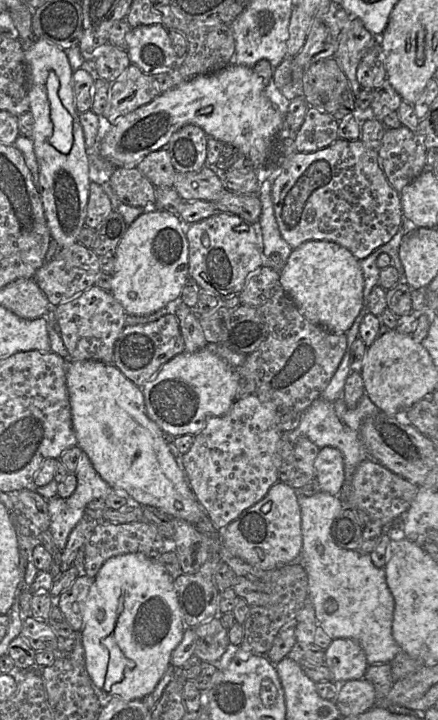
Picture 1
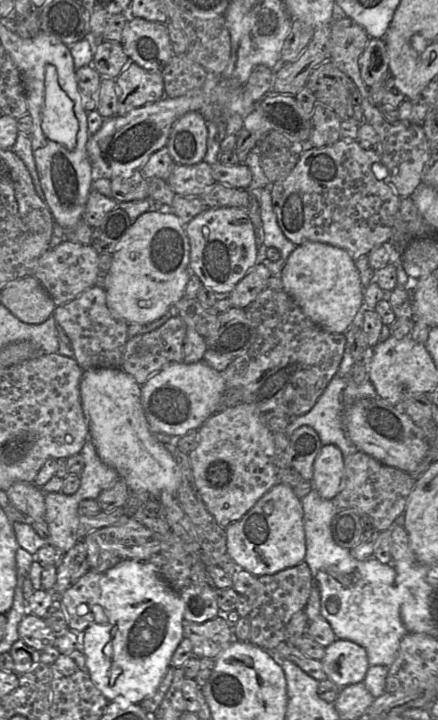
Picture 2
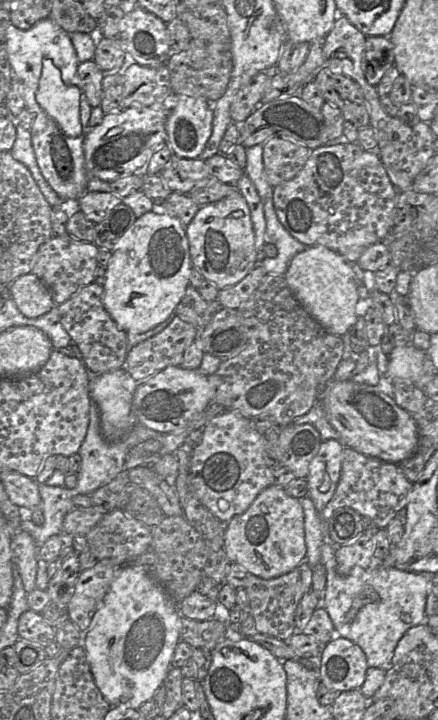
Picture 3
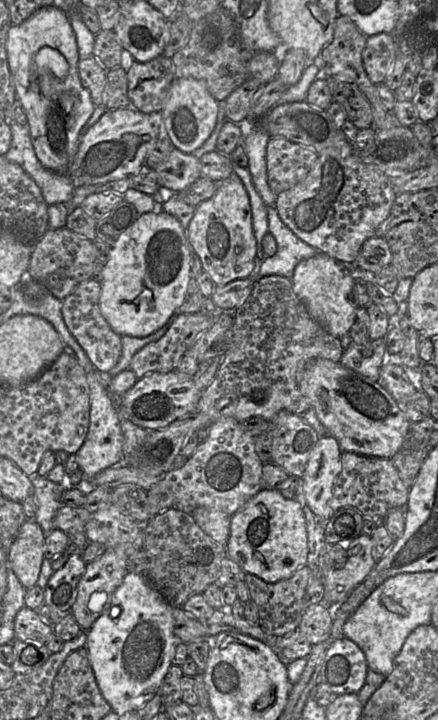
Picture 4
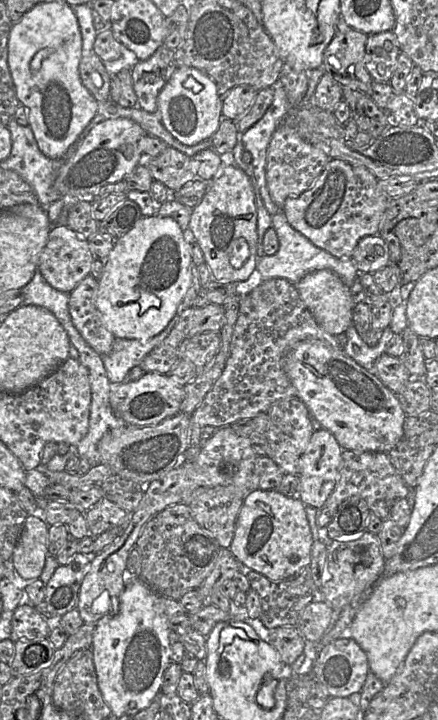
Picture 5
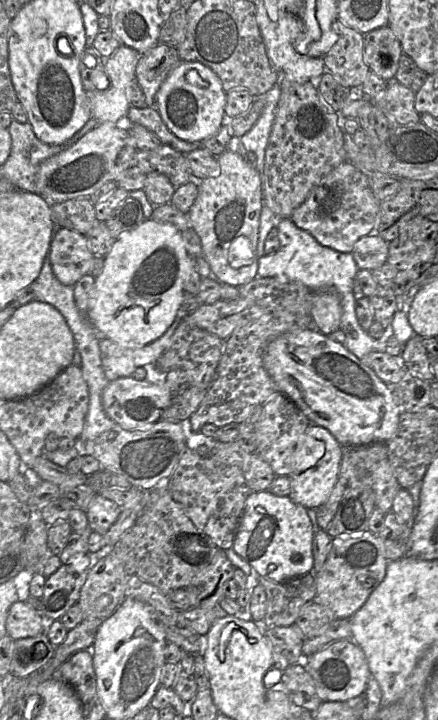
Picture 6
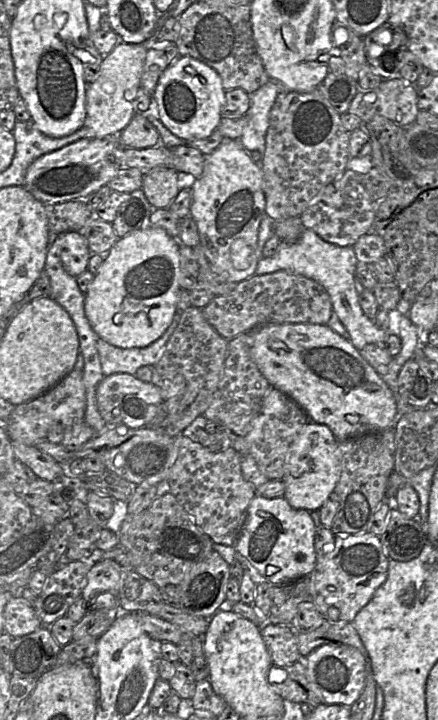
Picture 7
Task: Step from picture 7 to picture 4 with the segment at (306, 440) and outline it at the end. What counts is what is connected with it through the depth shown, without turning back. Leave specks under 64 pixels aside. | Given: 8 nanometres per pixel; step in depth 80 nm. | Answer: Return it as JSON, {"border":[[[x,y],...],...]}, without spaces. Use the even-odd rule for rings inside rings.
{"border":[[[330,434],[320,437],[301,477],[305,503],[324,529],[330,519],[329,502],[335,481],[342,468],[342,452],[335,437]]]}

